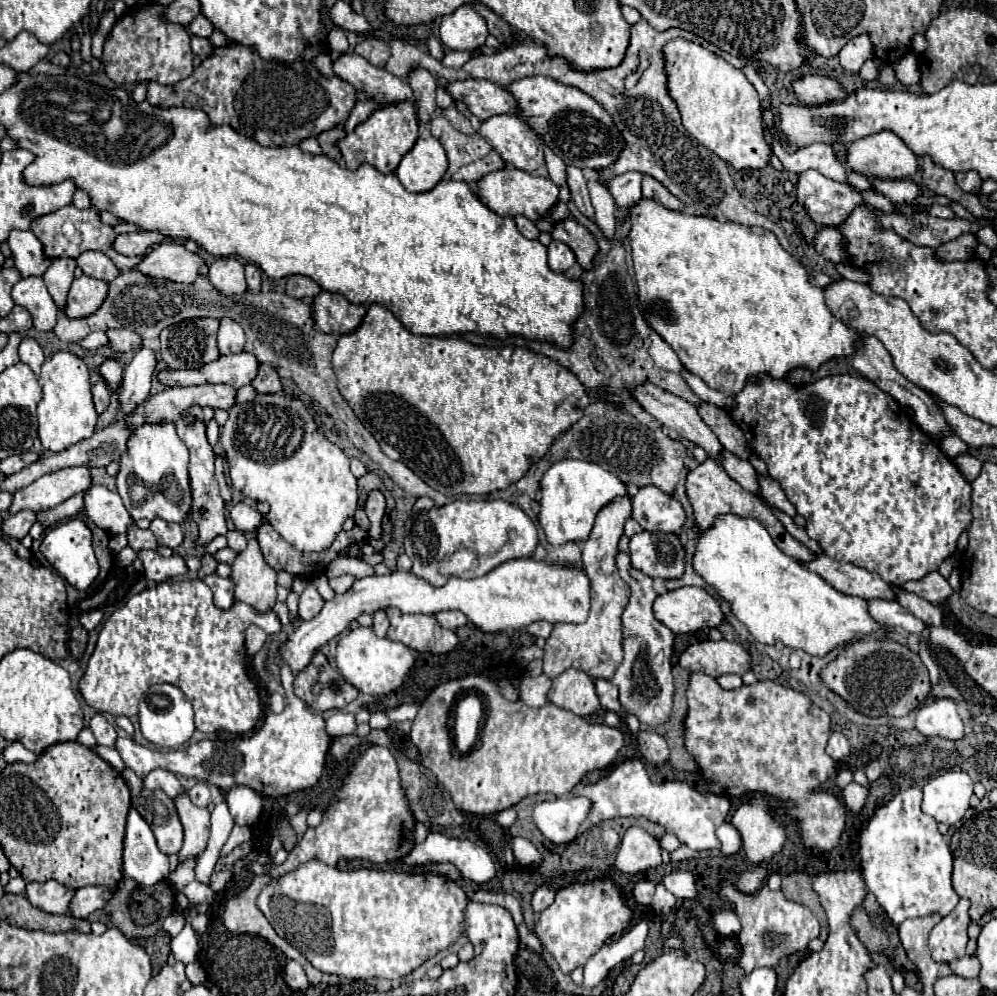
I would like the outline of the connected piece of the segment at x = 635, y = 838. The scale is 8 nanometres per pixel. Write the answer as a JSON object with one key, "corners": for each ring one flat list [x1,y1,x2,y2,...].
{"corners":[[632,826,622,836,614,868,624,874,638,874,662,864,660,844,644,828]]}

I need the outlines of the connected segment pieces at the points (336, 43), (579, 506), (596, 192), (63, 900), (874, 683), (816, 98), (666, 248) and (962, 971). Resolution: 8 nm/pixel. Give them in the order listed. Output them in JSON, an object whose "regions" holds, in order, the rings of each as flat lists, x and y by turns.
{"regions":[[[336,28,336,30,330,30,328,32,328,38,326,38,326,42,328,42,328,48,334,52,334,50,338,50,338,52,348,52,348,40,346,40,346,34,340,30,340,28]],[[560,460,540,480,540,512,538,522,552,546,586,540,594,526,594,518,606,502,626,494,626,486,608,470,584,460]],[[588,182,588,190,592,196,592,206,596,210,596,224,606,240,616,238,618,234,618,218,616,218,616,202,608,188,600,182]],[[48,880,44,884,28,882,24,894,32,906,36,906,48,914,66,914,66,906,68,906,70,894,74,894,74,890,58,884,56,880]],[[858,640,848,644,834,662,820,670,822,684,846,700,856,712,864,716,906,716,910,714,932,690,928,670,920,656,908,646,884,640]],[[806,74,802,78,794,78,790,88,804,104,818,104,818,102,832,102,838,98,846,98,846,90,840,88,838,82,818,74]],[[644,196,626,210,626,220,630,222,628,240,630,240,630,248,632,248,634,276,636,276,636,284,638,284,638,300,644,308,644,318,650,324,650,328,654,332,658,332,670,344,670,348,678,354,680,362,692,374,698,374,710,388,720,390,728,396,738,394,738,390,742,390,742,386,750,378,754,378,754,374,764,372,764,374,778,374,778,378,782,378,782,374,788,374,794,366,810,366,810,370,814,370,814,366,820,366,822,362,826,362,826,358,846,356,846,354,850,354,850,350,854,350,854,338,858,338,858,334,834,318,834,314,828,310,828,306,824,302,824,290,816,288,808,282,808,272,802,266,802,262,798,262,792,254,788,254,778,244,778,240,774,238,772,232,762,230,762,228,748,228,748,226,734,224,734,222,720,222,716,218,690,216,684,212,668,210,660,202,652,200,652,198,644,198]],[[962,956,950,962,952,974,962,976,962,978,978,978,980,974,980,962,976,956]]]}

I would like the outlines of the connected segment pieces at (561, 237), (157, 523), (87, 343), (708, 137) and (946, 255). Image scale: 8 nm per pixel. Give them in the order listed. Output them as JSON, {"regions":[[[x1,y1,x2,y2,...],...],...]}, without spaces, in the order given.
{"regions":[[[566,218,558,224,554,224,554,230,550,232,550,236,552,236,552,240,568,244,576,256,576,262,582,268,590,266,590,262,594,260,594,254,598,252,598,246,596,246,592,234,572,218]],[[160,518,152,520,150,524,152,534,156,536,160,546,168,546,168,548,178,548,184,540,184,534,180,530,180,524,172,524,172,522,162,522]],[[96,330,96,332,88,334,88,336,80,342,80,346,86,348,86,350,98,350,98,348,104,346,104,344,106,344,106,334,104,334,102,330]],[[686,38,668,40,662,54,668,94,676,102,682,126,690,132,690,136,736,170,764,168,770,162,770,148,764,140,760,98,742,70]],[[962,234,962,238,942,244,936,250,936,254,940,260,966,260,966,258,972,258,976,244,978,244,978,240,974,234]]]}

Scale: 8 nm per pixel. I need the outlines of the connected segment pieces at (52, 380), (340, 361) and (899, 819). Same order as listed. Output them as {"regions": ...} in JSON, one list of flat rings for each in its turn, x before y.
{"regions":[[[58,352,42,364,38,382,44,394,38,404,38,436,42,446,48,452,58,452,66,450,66,446,72,446,74,442,90,438,94,434,98,414,92,404,90,374,86,364,70,352]],[[370,304,362,324,338,338,332,366,340,394,388,458,404,462,442,494,490,494,518,482,592,402,584,384,558,362,528,348,516,348,510,360,506,352,506,346,474,346,462,338,416,336,390,310]],[[906,788,898,792,886,806,878,808,868,826,860,836,860,856,862,856,862,872,868,884,868,890,876,896,878,904,888,912,892,922,898,926,906,918,922,918,930,914,946,916,958,904,958,894,952,888,952,852,938,832,938,822,926,816,920,810,922,790]]]}

